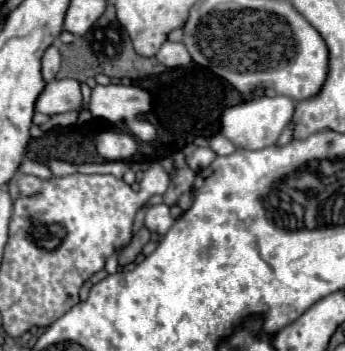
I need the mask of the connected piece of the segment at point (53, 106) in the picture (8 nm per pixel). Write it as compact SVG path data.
M61 79L47 83L35 103L35 111L45 115L67 113L79 107L81 107L81 89L75 79Z

